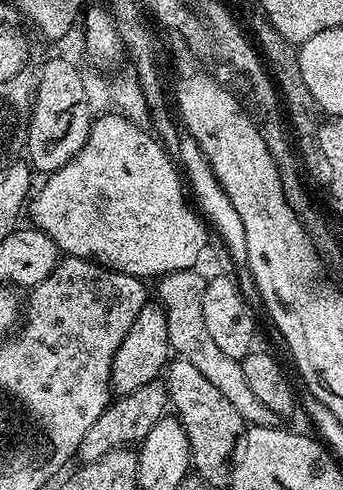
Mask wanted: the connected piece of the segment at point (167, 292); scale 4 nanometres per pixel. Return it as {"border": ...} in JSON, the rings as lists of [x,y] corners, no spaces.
{"border":[[[198,270],[174,271],[162,276],[158,280],[159,296],[158,302],[165,313],[165,321],[169,329],[169,341],[172,352],[178,358],[189,361],[201,373],[204,373],[214,386],[233,405],[237,413],[241,414],[243,421],[252,426],[270,426],[276,422],[277,416],[263,405],[255,393],[254,386],[243,369],[244,364],[235,358],[228,357],[210,336],[206,328],[204,317],[204,289],[206,287],[206,276],[197,273]]]}

